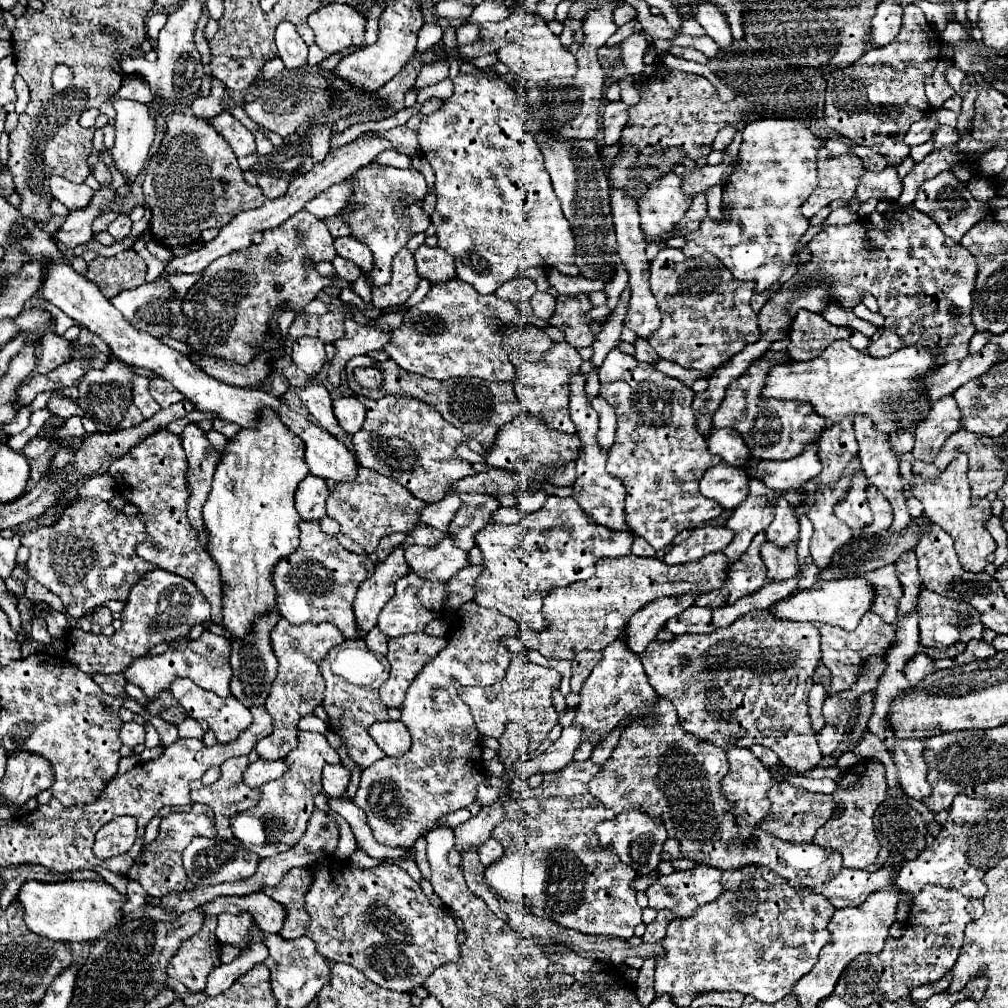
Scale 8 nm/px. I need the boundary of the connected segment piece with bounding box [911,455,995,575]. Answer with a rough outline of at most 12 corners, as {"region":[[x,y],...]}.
{"region":[[967,457],[911,491],[955,539],[961,567],[985,571],[995,541],[991,503],[971,507]]}

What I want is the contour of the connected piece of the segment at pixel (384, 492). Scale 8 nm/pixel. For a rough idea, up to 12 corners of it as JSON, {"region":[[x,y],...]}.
{"region":[[359,467],[327,515],[373,553],[381,537],[449,527],[457,493],[433,505]]}

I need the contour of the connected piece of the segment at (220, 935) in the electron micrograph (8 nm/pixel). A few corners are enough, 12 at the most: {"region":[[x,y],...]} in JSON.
{"region":[[219,915],[221,945],[247,949],[253,919]]}

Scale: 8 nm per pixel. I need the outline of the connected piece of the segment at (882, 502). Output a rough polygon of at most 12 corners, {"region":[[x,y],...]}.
{"region":[[867,485],[867,501],[873,523],[865,531],[879,533],[889,529],[893,509],[889,501]]}

